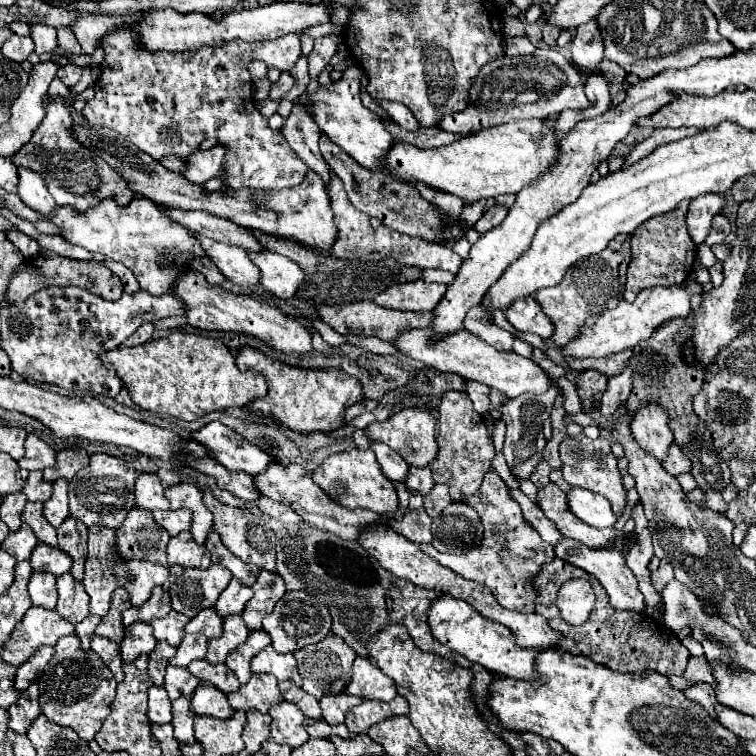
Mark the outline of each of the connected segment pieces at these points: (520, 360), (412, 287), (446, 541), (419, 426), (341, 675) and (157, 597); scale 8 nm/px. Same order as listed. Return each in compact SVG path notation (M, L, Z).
M430 328L408 330L408 332L398 336L394 346L400 348L406 356L420 360L420 362L424 362L424 364L428 364L440 372L454 372L466 380L482 382L490 388L504 392L508 398L516 398L522 392L542 394L542 392L546 392L546 388L554 386L554 380L544 370L540 370L540 366L534 364L534 360L518 356L516 352L494 350L492 346L486 346L486 342L482 342L478 336L470 334L468 330L454 332L442 340L432 340Z
M408 282L396 284L374 298L376 304L394 308L394 310L412 310L412 312L430 312L446 294L446 284L436 282Z
M450 504L444 516L432 522L432 546L446 554L466 554L480 546L484 528L476 510L468 504Z
M404 408L402 412L390 416L384 422L374 422L366 430L368 440L380 440L398 452L410 466L424 468L436 456L436 438L434 438L434 416L420 408Z
M326 636L322 642L318 644L310 644L302 650L298 650L296 654L296 660L298 660L298 670L300 670L300 676L304 680L302 688L312 694L316 700L320 700L322 696L326 694L340 694L344 692L346 684L350 682L350 670L352 670L352 662L356 658L354 650L350 650L350 646L346 646L342 642L342 638L338 636Z
M156 586L148 602L144 602L138 608L128 608L122 612L122 622L124 626L132 626L134 622L152 622L154 618L164 618L170 610L172 610L170 594L164 588Z

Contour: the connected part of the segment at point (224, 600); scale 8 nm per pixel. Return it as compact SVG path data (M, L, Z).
M236 578L230 580L230 584L226 586L226 590L220 594L214 610L218 612L218 616L228 618L232 614L242 614L246 602L252 598L252 588L240 584Z

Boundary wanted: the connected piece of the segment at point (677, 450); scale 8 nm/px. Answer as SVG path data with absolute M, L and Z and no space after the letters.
M672 444L670 450L668 450L668 456L666 460L662 462L664 470L670 472L672 476L678 476L678 474L684 474L684 472L690 472L690 458L686 458L686 454L682 452L682 448L678 444Z

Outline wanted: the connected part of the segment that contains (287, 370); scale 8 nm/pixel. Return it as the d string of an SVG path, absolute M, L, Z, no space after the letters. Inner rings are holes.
M242 348L236 358L236 366L242 372L256 370L268 382L268 396L254 400L250 404L250 410L262 412L266 416L274 414L278 424L282 424L294 432L300 432L300 434L338 430L344 424L344 412L352 404L360 402L360 398L362 398L360 382L342 370L292 368L292 366L280 364L276 360L270 360L268 356L264 356L262 352L258 352L254 348Z

